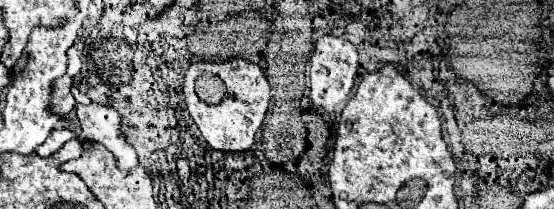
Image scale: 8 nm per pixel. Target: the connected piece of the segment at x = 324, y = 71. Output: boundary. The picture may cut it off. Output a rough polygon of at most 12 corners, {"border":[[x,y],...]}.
{"border":[[323,35],[311,57],[311,101],[331,111],[357,77],[355,45]]}

